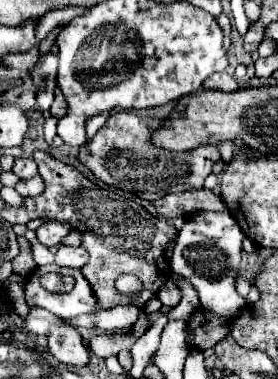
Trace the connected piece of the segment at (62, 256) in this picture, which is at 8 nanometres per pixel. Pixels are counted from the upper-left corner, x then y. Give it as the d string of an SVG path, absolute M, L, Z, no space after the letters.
M59 246L59 250L55 252L55 262L67 268L83 268L87 264L87 250L81 246L79 248Z

